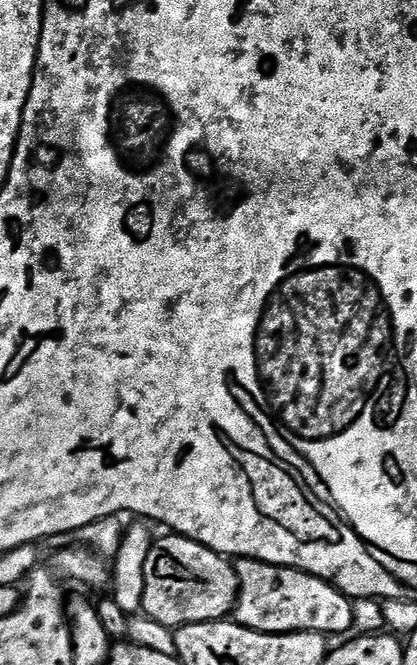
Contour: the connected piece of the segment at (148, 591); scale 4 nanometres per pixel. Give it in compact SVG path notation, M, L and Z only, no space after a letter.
M164 535L168 536L159 537L146 558L143 615L173 630L184 624L225 619L240 595L233 561L185 536Z

